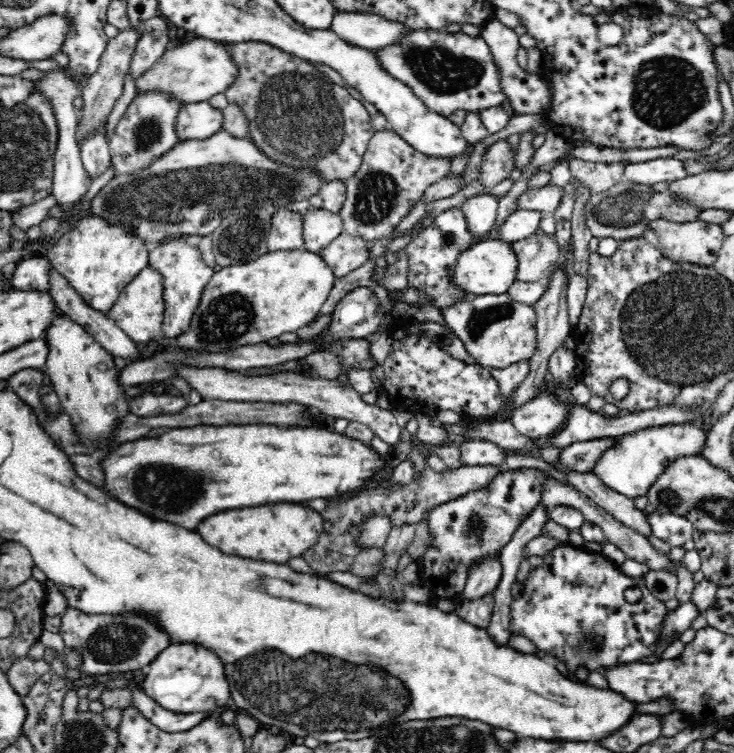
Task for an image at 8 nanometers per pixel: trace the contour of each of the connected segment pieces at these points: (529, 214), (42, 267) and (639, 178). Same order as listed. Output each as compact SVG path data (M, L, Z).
M518 209L510 213L497 230L507 243L518 242L533 235L545 215L542 210Z
M43 257L28 258L15 266L7 283L8 289L16 290L49 290L48 271L50 261Z
M656 158L638 163L628 163L624 167L625 180L640 184L658 184L666 180L675 181L686 177L686 171L681 160Z

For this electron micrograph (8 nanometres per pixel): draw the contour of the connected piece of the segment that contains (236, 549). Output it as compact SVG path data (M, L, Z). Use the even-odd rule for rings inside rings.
M278 503L258 508L244 508L244 510L228 510L228 512L220 512L214 518L206 518L196 532L202 534L202 538L210 544L210 546L218 546L220 550L224 550L226 554L234 554L234 556L242 556L242 558L251 558L252 560L261 560L262 562L275 562L276 564L287 564L290 558L296 556L302 557L306 550L310 550L324 530L324 520L318 511L308 507L306 504L300 506L301 503Z

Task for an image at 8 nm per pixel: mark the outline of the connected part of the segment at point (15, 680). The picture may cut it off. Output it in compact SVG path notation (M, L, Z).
M26 656L17 658L6 673L14 690L23 699L24 696L28 696L28 692L36 684L36 680L50 671L50 664L44 659L34 660Z

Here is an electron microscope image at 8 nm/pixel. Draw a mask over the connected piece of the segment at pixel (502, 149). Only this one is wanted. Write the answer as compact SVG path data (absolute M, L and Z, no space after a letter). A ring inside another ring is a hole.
M507 139L496 141L482 157L478 180L487 187L494 187L511 176L515 170L516 153L510 149Z

